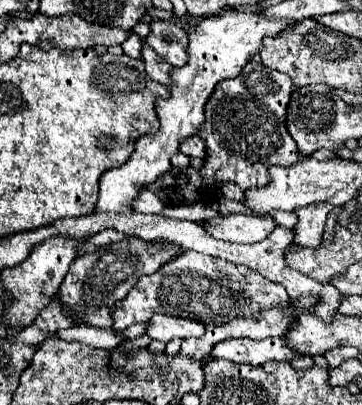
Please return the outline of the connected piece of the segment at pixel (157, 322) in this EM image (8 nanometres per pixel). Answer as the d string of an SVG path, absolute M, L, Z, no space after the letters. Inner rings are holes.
M154 315L148 321L146 335L154 341L168 343L172 339L188 339L188 337L200 337L204 335L204 325L190 321L190 319L180 319L180 317L168 317L168 315Z

